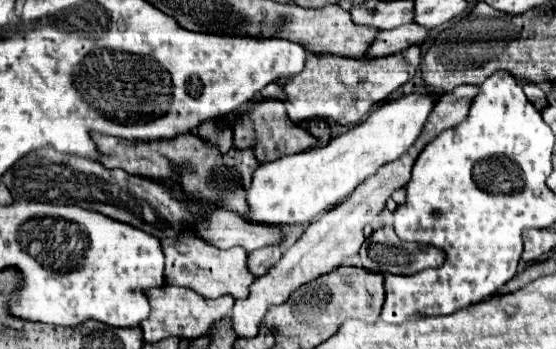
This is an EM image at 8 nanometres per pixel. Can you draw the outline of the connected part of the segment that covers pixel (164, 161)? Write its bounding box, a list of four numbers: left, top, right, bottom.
[92,134,258,214]

